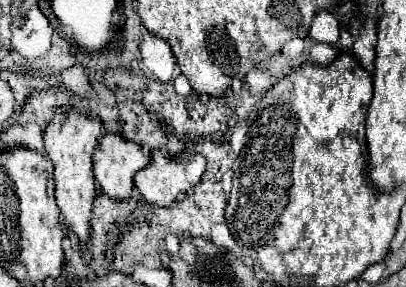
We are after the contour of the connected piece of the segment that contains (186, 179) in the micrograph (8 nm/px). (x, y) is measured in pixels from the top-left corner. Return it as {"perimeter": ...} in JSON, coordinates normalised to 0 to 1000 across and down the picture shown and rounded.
{"perimeter":[[[382,519],[372,533],[372,561],[337,603],[333,617],[333,652],[342,659],[347,686],[357,686],[357,700],[392,714],[392,721],[416,721],[431,693],[441,693],[461,659],[480,652],[495,631],[495,610],[505,596],[505,547],[490,533],[470,533],[470,540],[436,540],[421,547],[416,533]]]}

